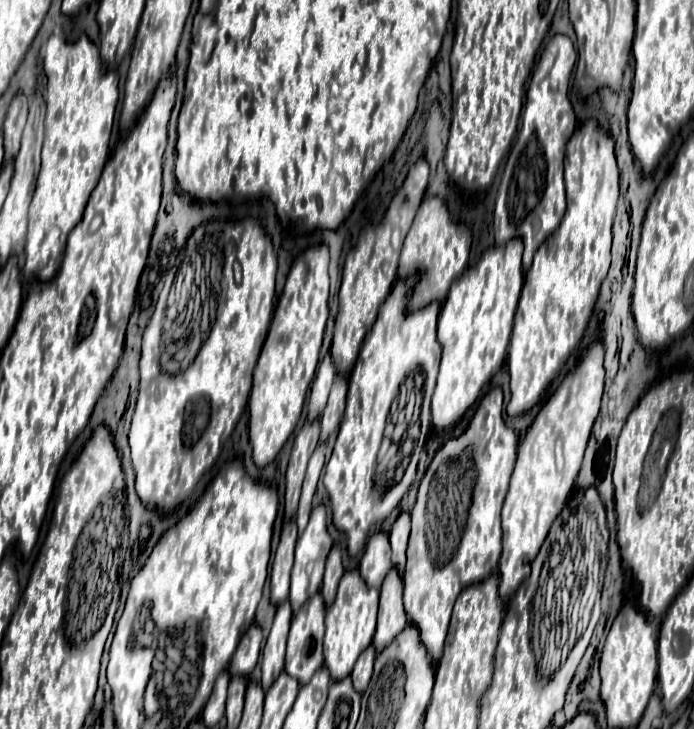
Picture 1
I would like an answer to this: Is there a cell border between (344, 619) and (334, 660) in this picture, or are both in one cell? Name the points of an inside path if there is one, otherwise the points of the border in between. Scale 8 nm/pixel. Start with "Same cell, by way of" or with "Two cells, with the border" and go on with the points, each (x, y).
Same cell, by way of (338, 639)

